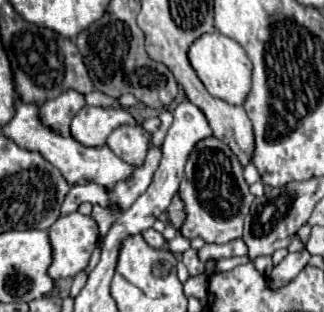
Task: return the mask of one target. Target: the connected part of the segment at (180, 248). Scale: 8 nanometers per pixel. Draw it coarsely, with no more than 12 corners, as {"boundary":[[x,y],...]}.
{"boundary":[[178,233],[168,247],[172,253],[190,249],[190,239]]}

